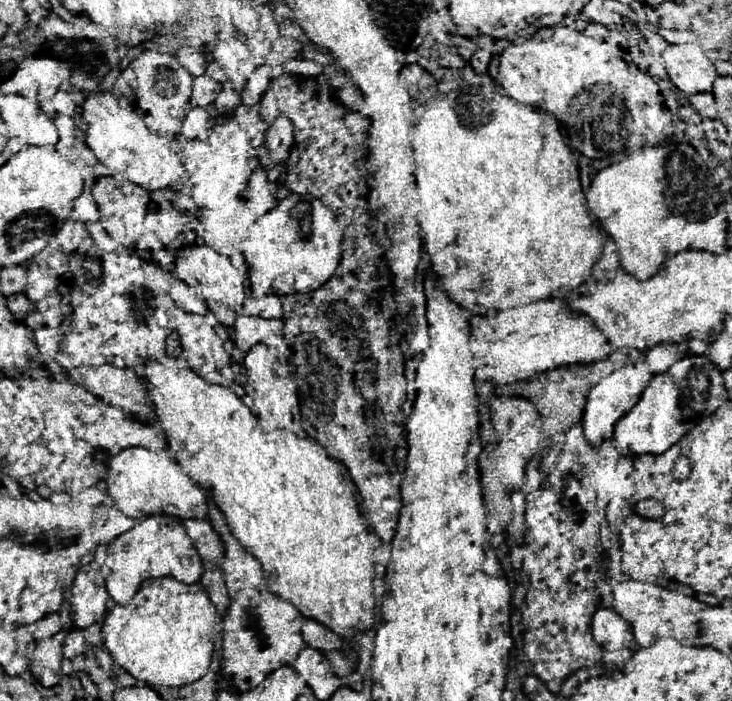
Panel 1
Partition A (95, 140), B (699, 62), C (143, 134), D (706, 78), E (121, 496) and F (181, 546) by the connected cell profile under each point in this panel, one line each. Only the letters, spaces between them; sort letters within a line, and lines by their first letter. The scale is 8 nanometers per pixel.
A C
B D
E
F

